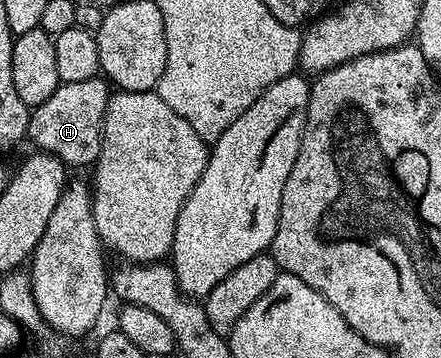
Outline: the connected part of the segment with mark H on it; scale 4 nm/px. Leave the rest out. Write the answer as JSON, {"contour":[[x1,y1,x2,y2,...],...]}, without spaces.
{"contour":[[100,75,83,82,58,84,55,94,51,94,47,102,36,105,30,111,28,143,33,143,34,149,59,158,70,169,88,169,96,165,101,153,101,121,105,118,110,95,110,81]]}

